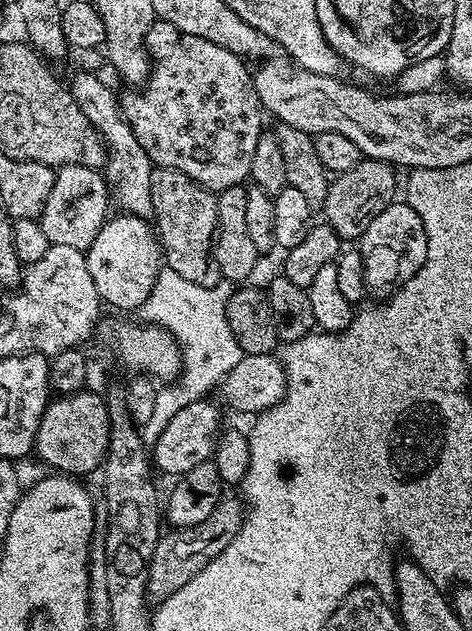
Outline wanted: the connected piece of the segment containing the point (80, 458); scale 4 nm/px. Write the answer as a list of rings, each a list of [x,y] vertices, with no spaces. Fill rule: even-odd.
[[[86,387],[81,390],[80,393],[66,393],[64,395],[57,395],[50,400],[49,404],[45,406],[43,415],[39,419],[39,427],[37,428],[37,439],[35,442],[35,453],[36,456],[41,456],[47,464],[50,465],[50,470],[56,471],[61,475],[82,475],[81,473],[93,473],[102,468],[103,462],[105,460],[105,453],[109,449],[109,408],[105,405],[104,396],[99,392],[92,393],[92,388]]]

